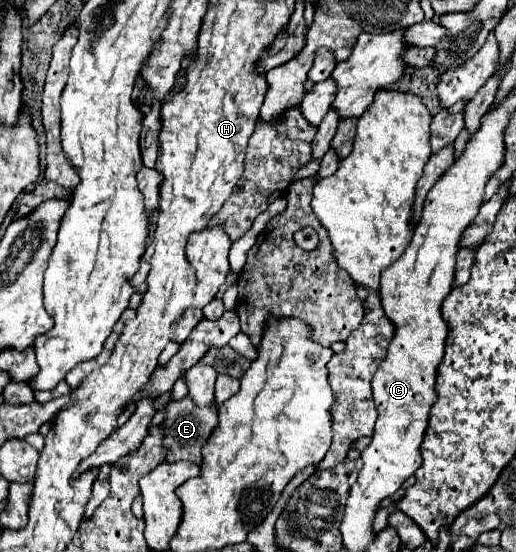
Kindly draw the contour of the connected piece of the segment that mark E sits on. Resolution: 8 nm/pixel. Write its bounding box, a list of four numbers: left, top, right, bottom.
[160,397,218,465]

